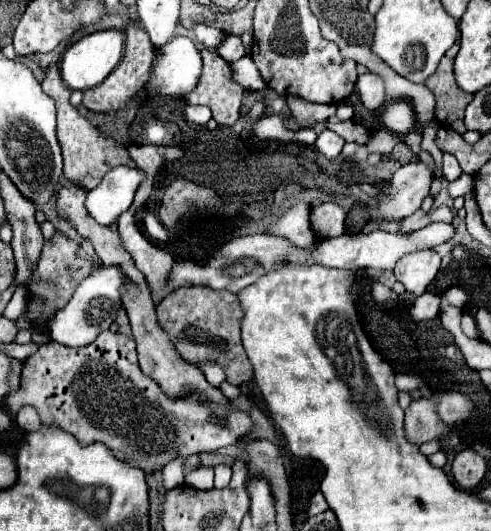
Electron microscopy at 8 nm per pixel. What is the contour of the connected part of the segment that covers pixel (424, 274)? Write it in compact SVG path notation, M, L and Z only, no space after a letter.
M427 248L427 250L417 250L405 254L397 264L395 264L395 276L397 280L405 286L407 292L413 292L415 296L423 294L431 282L437 278L441 268L441 256Z

